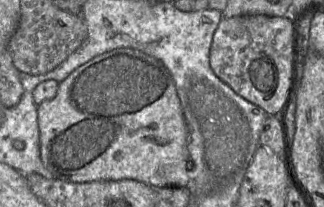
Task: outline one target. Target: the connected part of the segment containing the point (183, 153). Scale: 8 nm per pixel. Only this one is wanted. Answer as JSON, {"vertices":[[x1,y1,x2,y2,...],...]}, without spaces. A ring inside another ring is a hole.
{"vertices":[[132,48,114,49,96,56,78,67,59,83,57,94,52,99,45,100,38,105,38,126,40,133,40,159,54,179,73,183,131,179,148,184,155,189,187,187,189,183,192,163,187,148,188,129,174,79,162,61,140,50]]}

